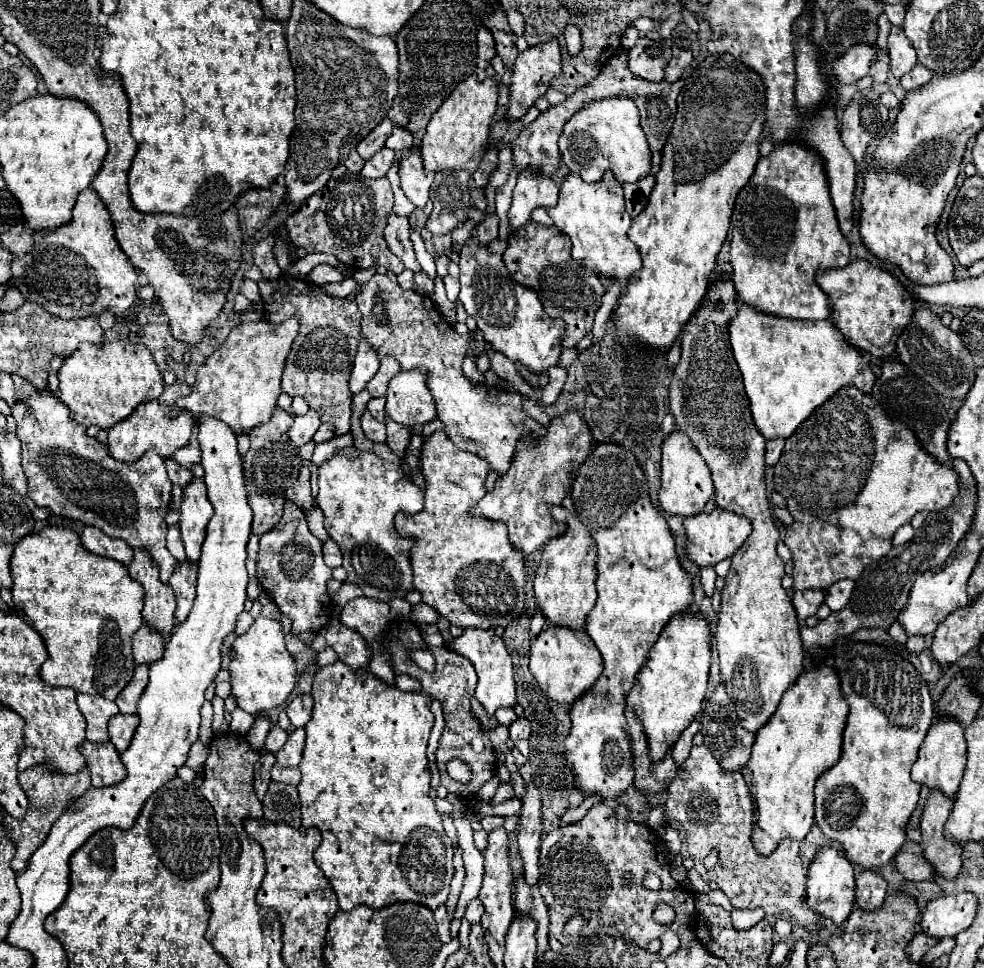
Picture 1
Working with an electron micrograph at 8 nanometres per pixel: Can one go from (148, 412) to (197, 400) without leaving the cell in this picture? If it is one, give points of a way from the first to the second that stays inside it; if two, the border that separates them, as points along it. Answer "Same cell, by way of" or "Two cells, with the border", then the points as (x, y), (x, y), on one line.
Two cells, with the border (193, 388), (193, 391), (188, 396), (179, 398), (174, 403), (169, 418), (174, 420), (179, 418), (181, 414), (187, 413), (193, 418), (195, 424)

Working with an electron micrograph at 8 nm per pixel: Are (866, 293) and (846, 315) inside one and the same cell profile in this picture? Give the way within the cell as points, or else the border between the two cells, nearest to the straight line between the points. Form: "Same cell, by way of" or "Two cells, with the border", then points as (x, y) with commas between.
Same cell, by way of (859, 300), (848, 315)

